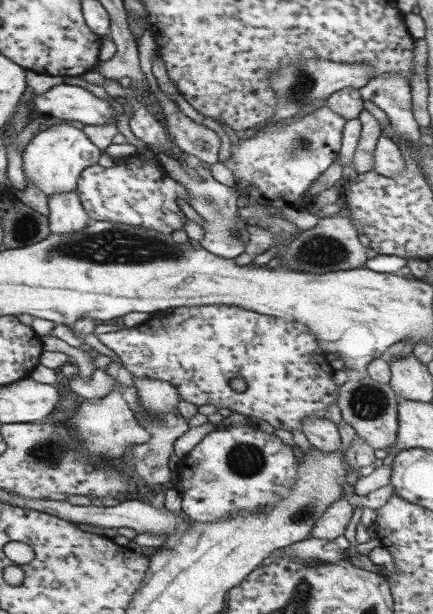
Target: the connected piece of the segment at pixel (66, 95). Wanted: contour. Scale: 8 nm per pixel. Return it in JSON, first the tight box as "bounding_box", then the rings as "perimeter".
{"bounding_box":[35,84,118,125],"perimeter":[[[63,84],[47,93],[36,95],[35,113],[64,120],[76,120],[86,125],[116,125],[118,114],[110,102],[82,86]]]}

